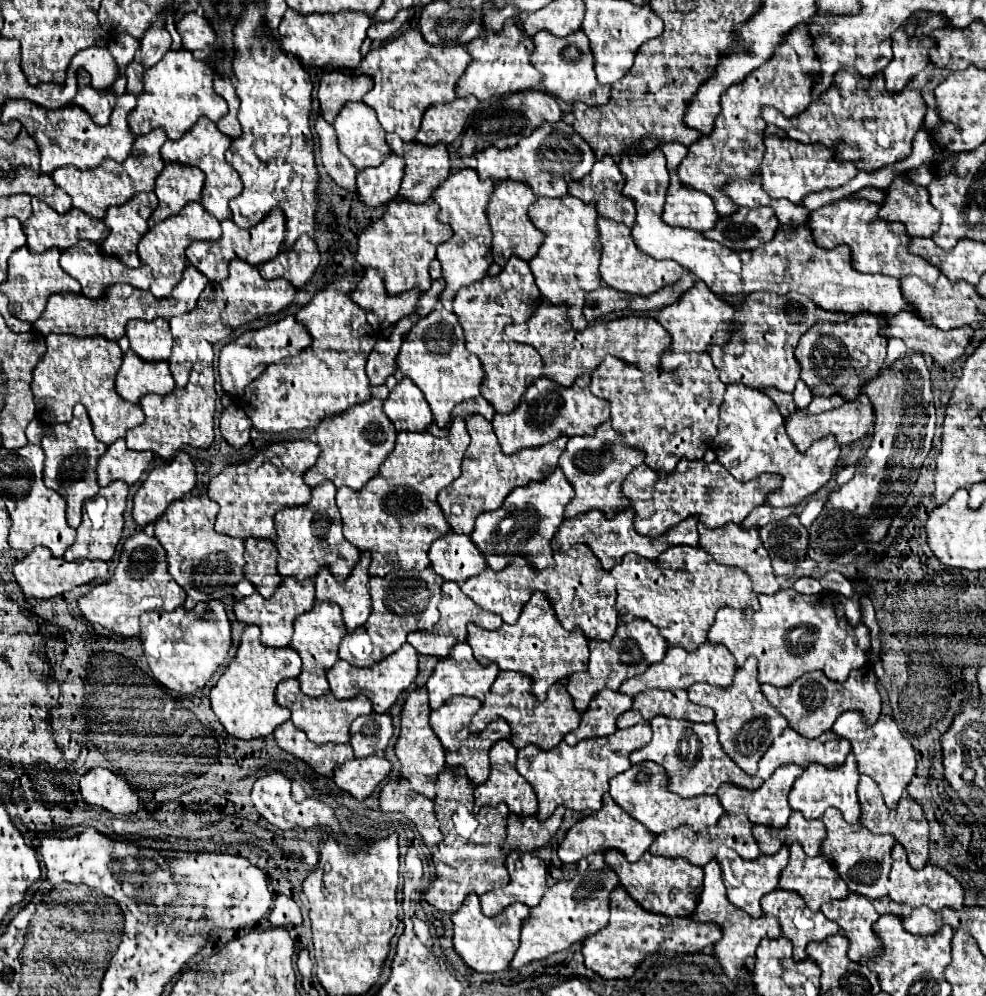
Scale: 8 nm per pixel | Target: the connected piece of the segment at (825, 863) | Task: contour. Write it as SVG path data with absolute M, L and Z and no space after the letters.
M793 844L789 850L791 850L789 862L787 862L787 866L783 868L781 878L779 878L779 888L781 888L781 890L797 892L811 910L819 910L821 904L833 902L833 900L839 900L839 898L845 898L845 894L849 894L847 884L839 878L837 870L831 866L831 862L829 862L823 854L811 858L811 856L807 856L807 854L803 852L803 848L801 848L799 844Z

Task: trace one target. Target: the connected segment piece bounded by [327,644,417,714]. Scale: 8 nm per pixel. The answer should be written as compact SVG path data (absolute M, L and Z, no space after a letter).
M411 644L401 646L401 650L397 650L393 656L377 662L371 668L355 668L349 662L339 660L333 668L327 670L331 692L337 700L349 700L353 696L363 694L371 700L373 712L377 712L377 714L387 712L395 704L397 696L413 684L415 676L417 676L417 650L413 650Z

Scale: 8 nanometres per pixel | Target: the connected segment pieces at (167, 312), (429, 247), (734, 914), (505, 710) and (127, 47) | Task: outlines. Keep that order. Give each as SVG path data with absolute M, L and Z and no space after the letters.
M187 266L183 280L175 286L173 296L169 300L153 300L151 292L145 290L137 290L129 284L117 284L111 286L109 294L101 300L91 300L83 294L53 294L45 306L45 312L41 314L41 318L33 324L33 328L41 334L71 334L77 338L85 338L85 336L103 336L109 338L113 342L117 342L119 338L125 336L125 326L129 320L153 320L153 318L171 318L183 312L189 312L195 308L199 294L203 292L203 288L209 284L209 280L205 280L201 276L201 272L197 272L197 268Z
M391 200L385 214L377 222L369 224L359 236L355 260L359 266L373 266L383 272L387 294L401 294L413 288L427 292L431 288L429 264L435 260L437 246L447 242L453 234L449 224L441 224L437 220L437 212L439 206L435 202L413 204L405 200Z
M711 860L707 866L703 866L703 872L705 872L705 884L703 884L703 892L701 892L699 904L693 910L693 914L691 914L691 920L705 922L705 924L711 922L711 924L715 924L715 926L721 928L723 938L715 944L713 956L719 960L719 966L721 966L721 970L723 970L723 974L727 978L731 978L731 980L745 978L747 974L753 972L755 950L757 950L759 942L763 938L779 938L781 936L781 926L779 926L777 918L771 918L771 916L751 918L743 910L737 910L735 906L731 906L729 900L727 900L727 896L725 896L721 868L717 866L715 860Z
M499 672L489 694L493 698L493 704L497 706L497 708L493 708L495 718L501 718L511 726L509 740L517 750L521 750L527 744L535 744L541 750L551 750L563 740L563 736L567 732L575 730L581 720L581 714L573 708L573 702L565 690L565 680L553 684L553 688L549 688L547 700L539 702L531 694L531 680L525 674Z
M119 34L117 40L115 40L115 44L109 46L115 62L117 62L121 68L125 68L125 66L133 60L137 48L139 48L139 40L133 38L133 36L127 36L127 34Z

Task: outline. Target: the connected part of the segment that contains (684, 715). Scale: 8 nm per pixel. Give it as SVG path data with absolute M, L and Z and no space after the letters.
M645 690L637 694L631 710L617 718L617 728L631 728L639 722L649 722L655 716L705 724L713 722L715 718L713 710L693 704L685 690Z

